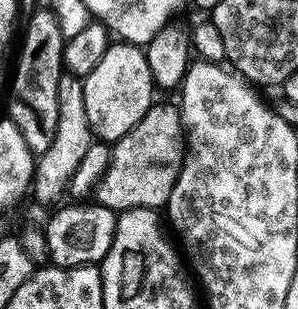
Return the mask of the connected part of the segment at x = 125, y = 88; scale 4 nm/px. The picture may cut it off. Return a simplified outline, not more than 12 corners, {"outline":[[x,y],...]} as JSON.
{"outline":[[112,43],[82,77],[96,141],[119,140],[151,109],[138,44]]}

